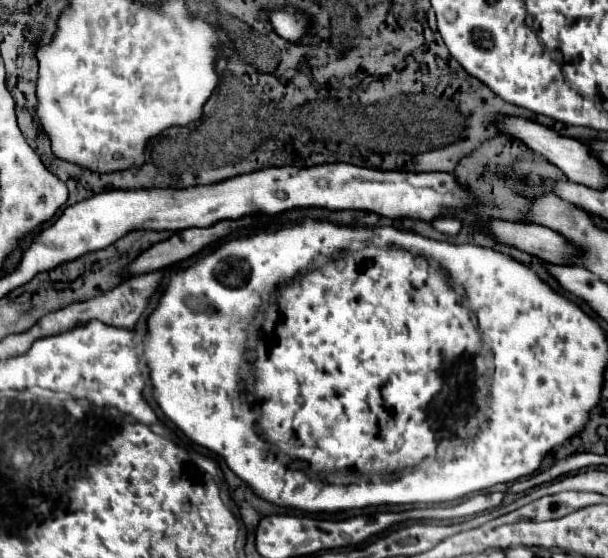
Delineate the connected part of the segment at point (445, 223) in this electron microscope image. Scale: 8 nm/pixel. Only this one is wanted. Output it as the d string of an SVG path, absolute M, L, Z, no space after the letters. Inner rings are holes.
M438 218L438 220L432 222L432 226L436 230L440 230L440 232L444 232L444 234L452 234L454 236L460 230L460 220L456 220L456 218Z

